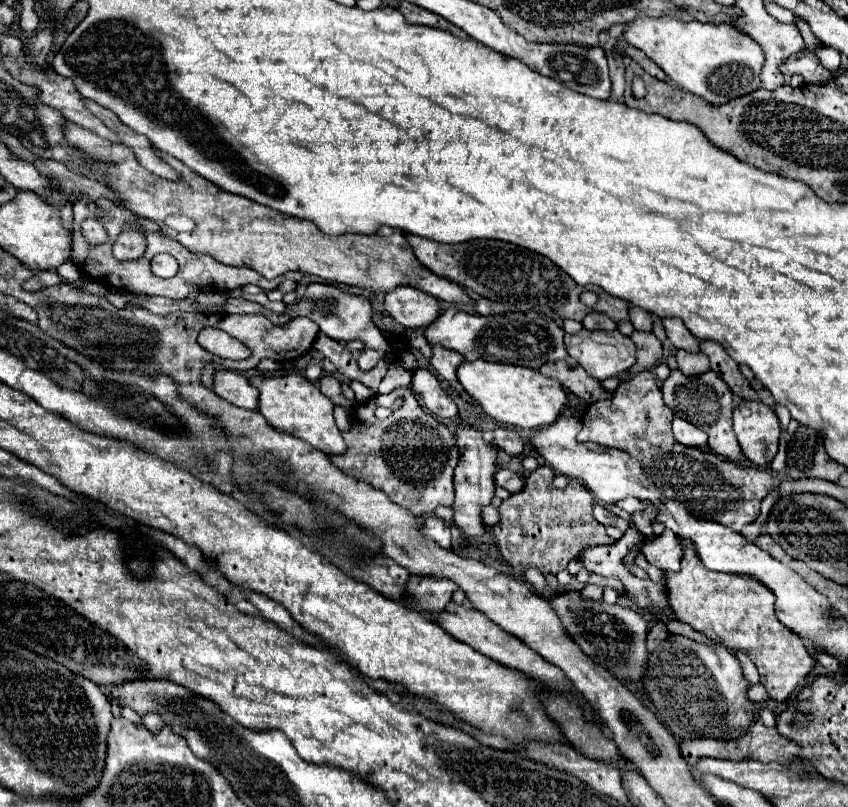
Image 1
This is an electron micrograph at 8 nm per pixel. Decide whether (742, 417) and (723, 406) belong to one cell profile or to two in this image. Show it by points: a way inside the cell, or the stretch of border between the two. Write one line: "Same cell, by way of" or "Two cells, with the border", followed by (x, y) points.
Two cells, with the border (734, 409), (732, 413), (733, 432), (734, 435), (737, 437), (737, 442), (739, 442), (739, 446), (741, 447), (742, 455), (744, 458)

